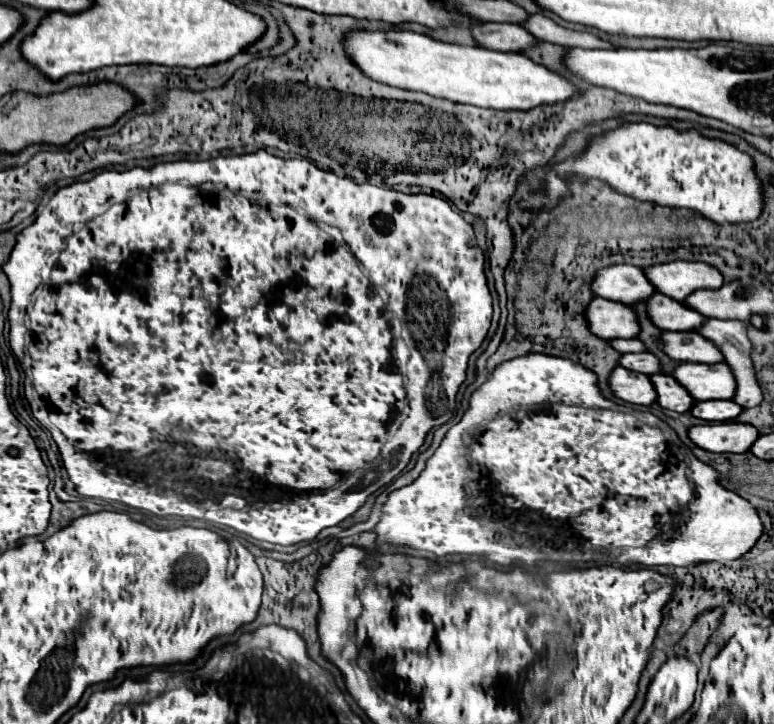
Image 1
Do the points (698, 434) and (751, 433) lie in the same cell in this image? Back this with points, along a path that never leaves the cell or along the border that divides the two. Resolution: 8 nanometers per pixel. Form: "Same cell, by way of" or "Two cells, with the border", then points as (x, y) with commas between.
Same cell, by way of (708, 435)

